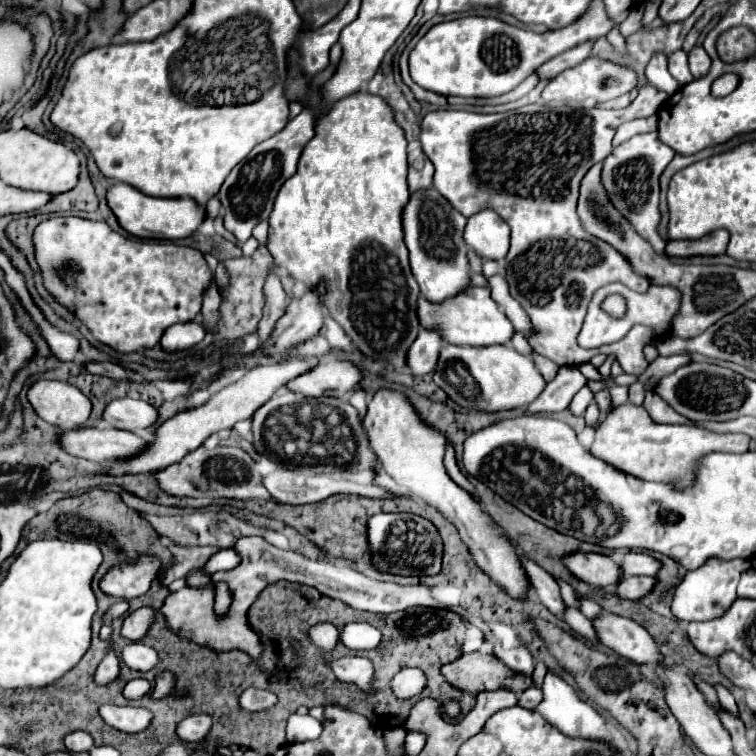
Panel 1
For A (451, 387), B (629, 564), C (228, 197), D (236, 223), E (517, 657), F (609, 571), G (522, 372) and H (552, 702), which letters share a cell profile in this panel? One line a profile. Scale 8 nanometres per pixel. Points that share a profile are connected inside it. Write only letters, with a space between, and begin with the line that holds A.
A G
B
C D
E
F
H

